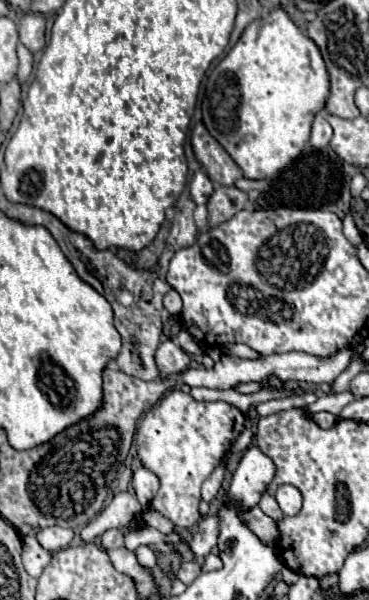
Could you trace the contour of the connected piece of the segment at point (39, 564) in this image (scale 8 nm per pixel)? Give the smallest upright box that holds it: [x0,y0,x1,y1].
[23,535,51,577]

